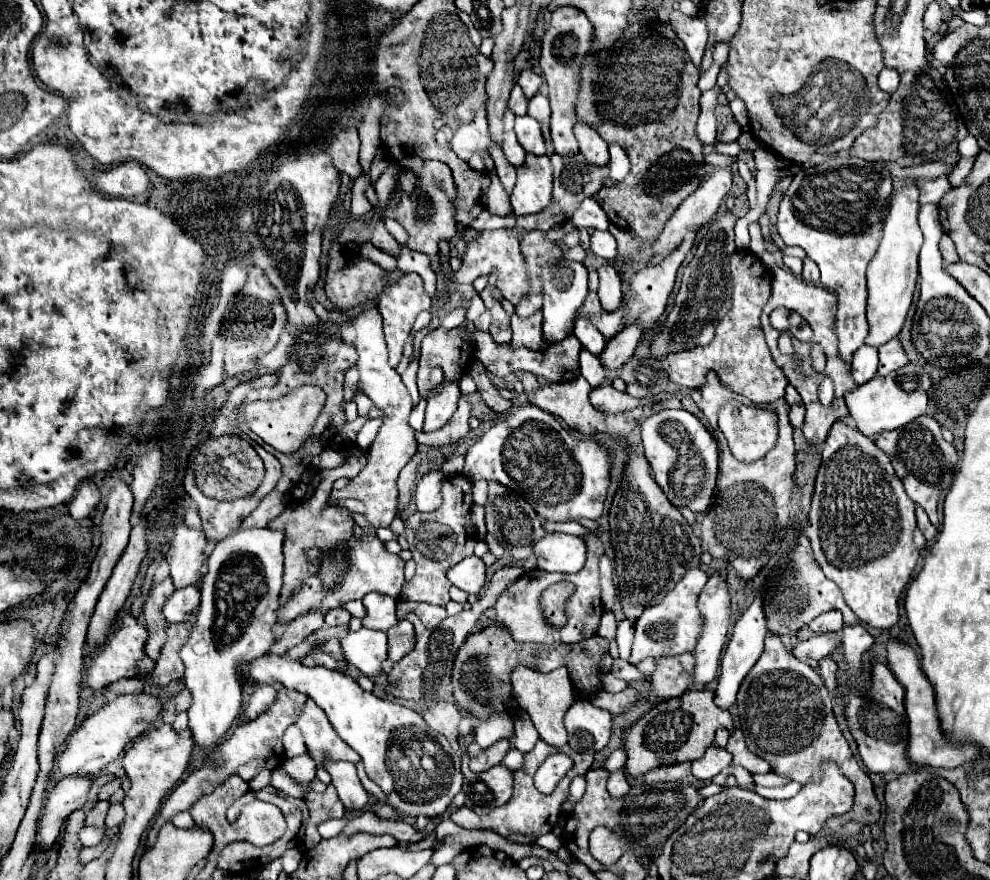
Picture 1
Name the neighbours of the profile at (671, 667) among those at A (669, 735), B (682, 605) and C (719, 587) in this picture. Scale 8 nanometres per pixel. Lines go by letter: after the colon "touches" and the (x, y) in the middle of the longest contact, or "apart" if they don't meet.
A: touches (671, 698)
B: touches (674, 654)
C: touches (692, 668)

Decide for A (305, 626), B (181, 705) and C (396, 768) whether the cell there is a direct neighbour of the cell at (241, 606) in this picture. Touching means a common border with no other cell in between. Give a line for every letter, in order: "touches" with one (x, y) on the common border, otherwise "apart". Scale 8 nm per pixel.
A: touches (271, 645)
B: touches (191, 696)
C: touches (247, 664)

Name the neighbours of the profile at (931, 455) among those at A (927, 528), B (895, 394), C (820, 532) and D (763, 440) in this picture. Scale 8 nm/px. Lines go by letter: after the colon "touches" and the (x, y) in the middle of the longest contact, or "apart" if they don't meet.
A: touches (927, 516)
B: touches (901, 427)
C: touches (895, 472)
D: apart

